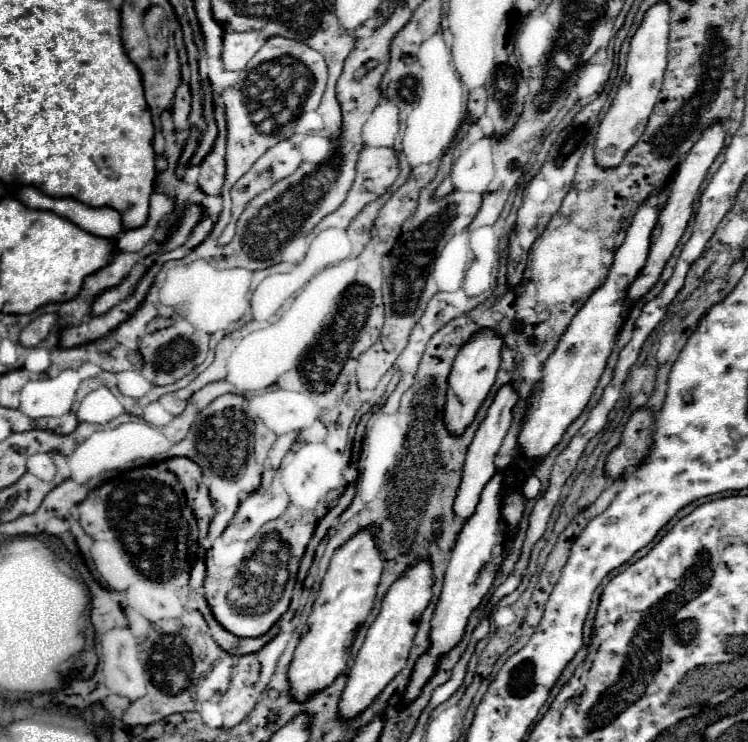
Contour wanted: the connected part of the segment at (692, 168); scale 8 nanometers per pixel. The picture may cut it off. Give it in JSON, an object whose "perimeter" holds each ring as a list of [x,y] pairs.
{"perimeter":[[[714,120],[708,128],[704,128],[700,140],[694,144],[692,152],[688,152],[684,164],[680,164],[680,168],[676,170],[674,178],[672,178],[672,190],[670,190],[670,196],[668,196],[668,202],[664,206],[664,210],[660,212],[660,218],[658,218],[658,224],[652,232],[652,246],[650,246],[650,254],[648,254],[648,260],[644,264],[644,268],[640,270],[640,276],[632,282],[630,290],[628,290],[628,302],[634,302],[638,300],[640,296],[644,296],[652,286],[654,282],[658,280],[662,268],[666,266],[668,258],[672,256],[678,240],[682,238],[682,232],[686,230],[686,224],[692,216],[692,204],[700,192],[700,186],[702,186],[702,180],[706,178],[706,172],[708,168],[712,166],[712,162],[716,160],[718,152],[722,150],[724,146],[724,138],[726,138],[726,128],[724,128],[724,122],[722,120]]]}

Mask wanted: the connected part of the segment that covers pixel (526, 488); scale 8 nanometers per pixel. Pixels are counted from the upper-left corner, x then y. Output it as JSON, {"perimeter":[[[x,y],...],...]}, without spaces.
{"perimeter":[[[530,475],[526,479],[522,488],[523,496],[527,500],[535,499],[539,496],[541,487],[542,485],[540,480],[536,476]]]}

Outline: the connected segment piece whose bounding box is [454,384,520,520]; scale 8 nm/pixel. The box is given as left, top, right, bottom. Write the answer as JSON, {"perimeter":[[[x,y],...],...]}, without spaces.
{"perimeter":[[[504,384],[496,396],[494,396],[494,402],[490,404],[488,412],[486,412],[486,418],[480,422],[480,428],[476,430],[476,436],[474,440],[470,442],[468,446],[468,454],[466,454],[466,462],[464,462],[464,474],[462,474],[462,484],[460,484],[460,490],[458,490],[458,496],[456,496],[456,502],[454,502],[454,512],[456,516],[460,518],[468,518],[472,516],[472,512],[476,510],[476,504],[480,502],[480,492],[482,488],[486,486],[486,482],[496,474],[496,466],[494,466],[494,456],[498,454],[498,448],[512,424],[512,410],[518,402],[518,392],[512,388],[512,384]]]}

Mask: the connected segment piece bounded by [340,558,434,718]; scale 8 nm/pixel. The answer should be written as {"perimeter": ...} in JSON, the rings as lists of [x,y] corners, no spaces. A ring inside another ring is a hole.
{"perimeter":[[[428,558],[418,560],[416,564],[408,566],[388,588],[384,600],[382,600],[382,610],[376,616],[376,620],[370,624],[366,640],[354,660],[354,666],[348,676],[348,684],[342,692],[340,700],[340,716],[342,718],[354,718],[362,710],[366,710],[372,700],[384,690],[384,686],[404,668],[408,660],[408,652],[420,622],[422,612],[430,604],[432,598],[432,562]]]}

